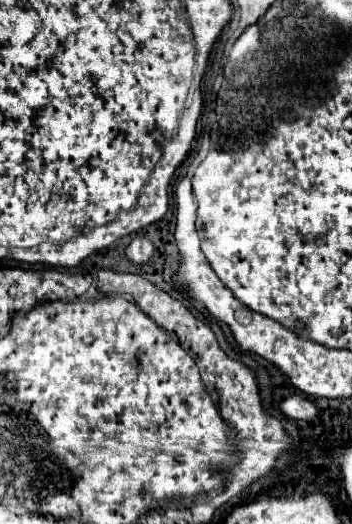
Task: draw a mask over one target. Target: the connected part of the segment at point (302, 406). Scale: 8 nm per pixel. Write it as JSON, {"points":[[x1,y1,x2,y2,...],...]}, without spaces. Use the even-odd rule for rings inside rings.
{"points":[[291,395,281,403,281,411,283,415,287,415,289,419,303,419,303,421,311,421,315,417,319,417,319,407,301,397,301,395]]}

